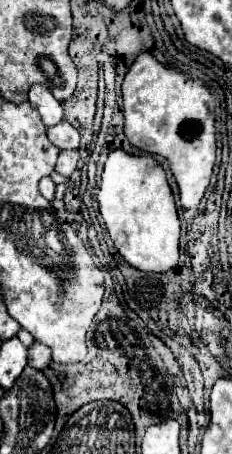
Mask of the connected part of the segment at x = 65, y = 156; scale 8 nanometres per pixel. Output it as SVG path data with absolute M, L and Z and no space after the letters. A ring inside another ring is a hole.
M60 151L58 163L56 163L56 173L70 177L76 169L76 163L78 163L78 151Z

